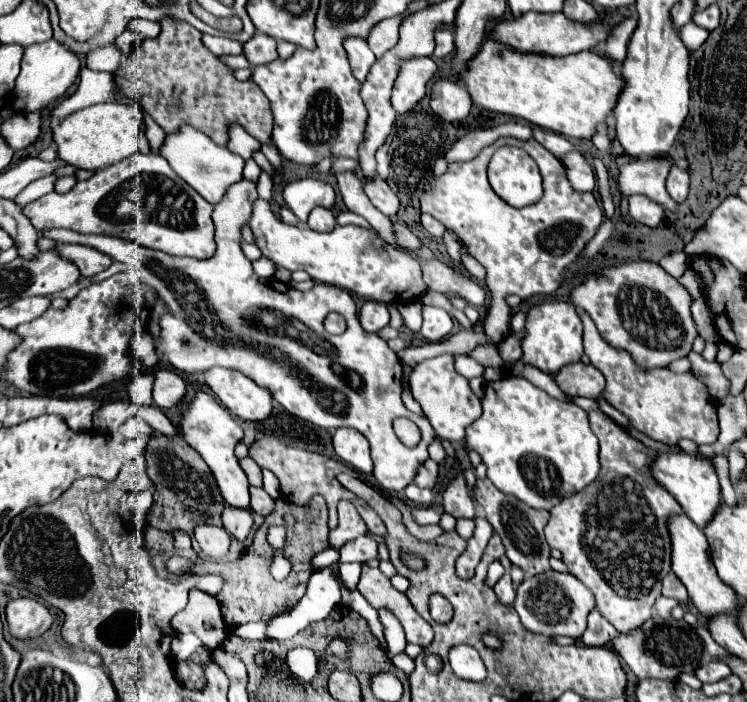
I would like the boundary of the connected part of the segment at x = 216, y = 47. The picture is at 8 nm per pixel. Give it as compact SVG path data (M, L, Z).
M204 36L204 46L210 48L210 52L214 56L224 56L224 54L242 54L242 44L236 40L228 40L228 38L214 38L214 36Z

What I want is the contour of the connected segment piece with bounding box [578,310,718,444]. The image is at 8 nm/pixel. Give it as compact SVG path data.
M578 310L584 324L584 352L590 356L592 364L606 376L604 398L624 412L636 430L644 432L654 440L666 444L676 444L680 438L690 438L696 444L714 444L718 438L718 416L712 398L706 392L706 386L692 376L690 372L674 374L668 368L642 370L632 364L628 352L610 348L598 334L594 322L584 310Z

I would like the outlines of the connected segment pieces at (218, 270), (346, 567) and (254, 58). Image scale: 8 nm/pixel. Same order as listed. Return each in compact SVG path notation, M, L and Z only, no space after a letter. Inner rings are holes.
M248 180L236 182L214 206L212 222L214 222L214 240L218 244L218 250L208 260L196 260L196 258L178 258L168 256L164 252L154 252L148 248L140 248L132 244L130 240L116 240L110 236L96 234L78 234L68 229L50 229L42 232L42 236L64 244L82 244L90 246L108 254L112 260L118 260L126 264L126 268L134 268L142 282L150 288L154 288L168 308L166 314L160 316L160 350L166 358L166 362L186 374L198 374L204 370L210 370L214 366L238 370L252 378L256 384L266 388L276 402L280 402L292 416L302 418L304 422L310 422L314 426L336 430L342 426L352 426L358 432L366 436L370 442L370 454L374 462L374 478L384 490L402 492L416 476L416 466L420 466L428 458L428 444L434 438L432 426L424 416L418 416L410 412L400 394L400 378L402 378L402 364L398 356L388 348L386 340L382 340L378 334L370 334L360 326L356 302L350 296L348 290L342 290L338 286L330 284L314 284L314 288L300 292L292 288L290 284L284 284L276 278L260 280L250 260L244 256L240 248L240 228L242 224L248 224L248 216L252 210L252 200L256 200L256 184ZM206 310L216 316L214 324L206 324ZM330 312L338 312L348 322L348 328L340 336L332 336L324 330L324 318ZM296 328L298 336L292 336L288 330ZM394 418L410 418L422 434L422 440L414 448L406 448L398 436L392 430Z
M342 564L340 566L340 580L348 586L348 590L356 590L360 578L360 564Z
M256 32L248 42L244 42L244 56L248 58L252 68L274 62L278 58L276 40L262 32Z

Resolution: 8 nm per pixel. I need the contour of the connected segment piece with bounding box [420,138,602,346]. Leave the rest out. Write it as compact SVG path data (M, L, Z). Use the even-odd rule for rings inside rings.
M498 138L494 144L486 146L474 160L468 162L454 162L448 166L448 170L442 176L436 176L430 184L428 190L422 192L420 196L420 210L432 214L436 220L440 220L446 228L452 228L458 238L468 246L470 254L486 268L486 286L490 290L490 304L488 304L488 316L482 320L484 334L488 336L492 346L500 346L510 333L511 308L505 302L508 294L518 294L518 296L532 296L532 294L552 294L560 286L562 272L568 264L572 264L578 254L582 252L584 244L596 234L598 226L602 224L602 210L592 194L576 194L572 188L568 188L568 178L564 176L564 166L560 160L550 154L542 144L538 144L534 138L528 140L518 140L518 138ZM504 144L514 144L524 148L538 164L540 174L544 178L544 196L526 208L512 208L496 192L492 192L488 180L486 180L486 166L490 156Z

